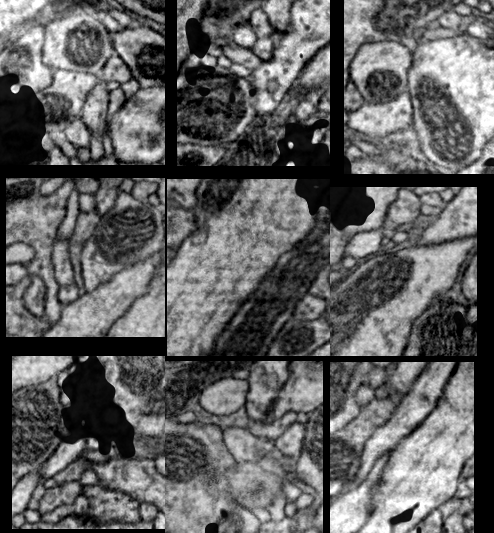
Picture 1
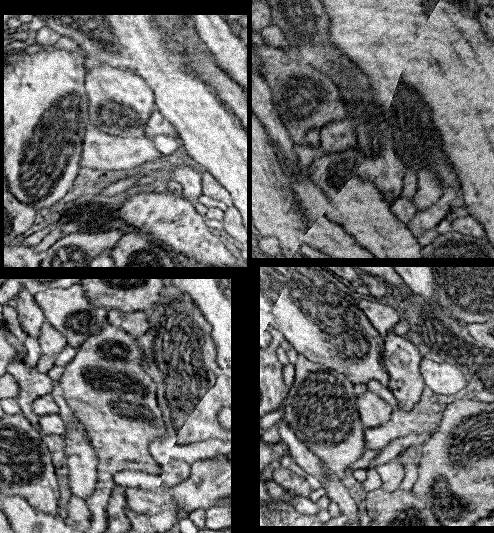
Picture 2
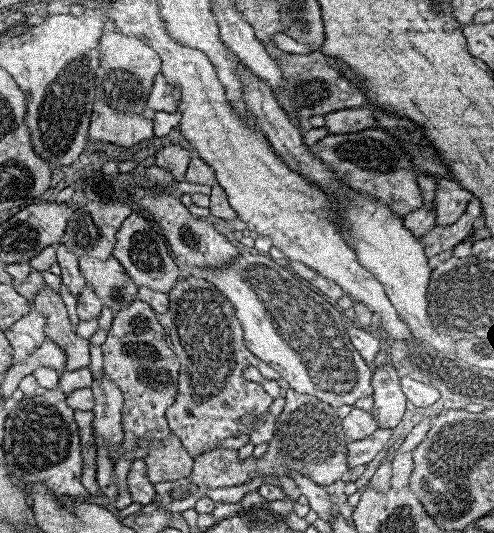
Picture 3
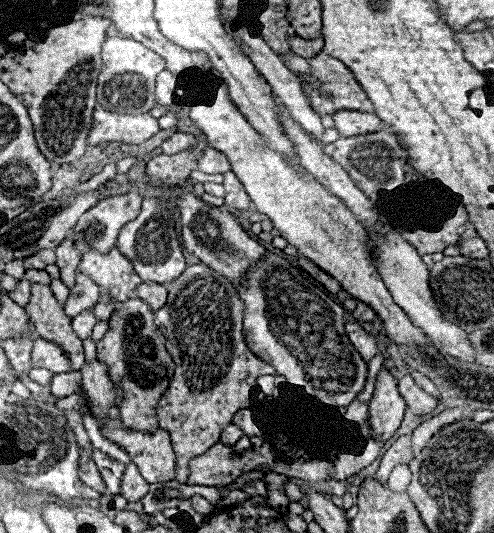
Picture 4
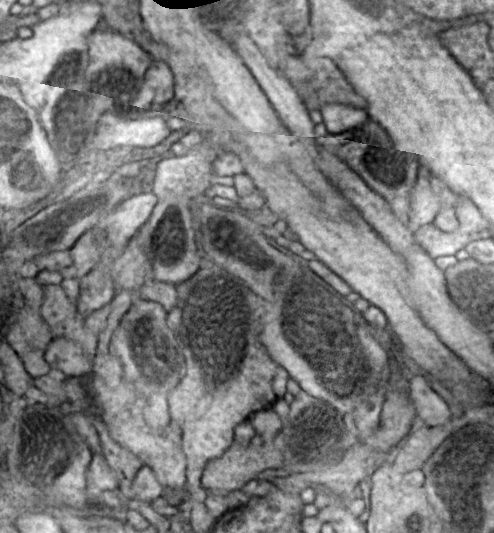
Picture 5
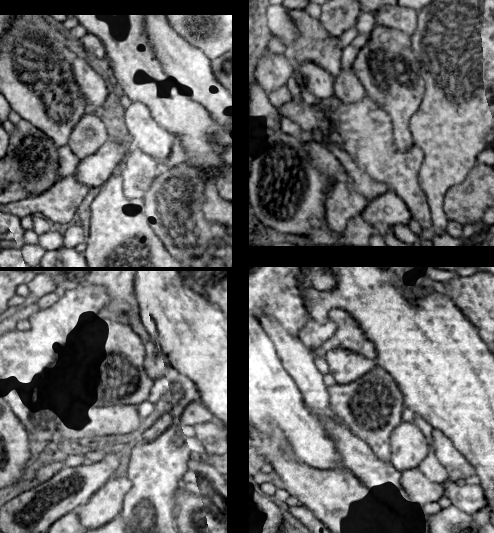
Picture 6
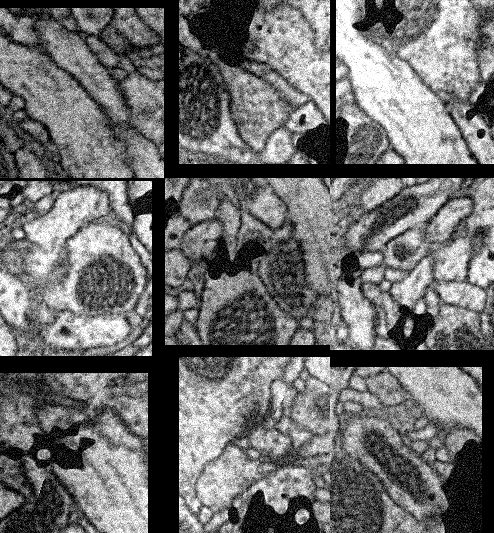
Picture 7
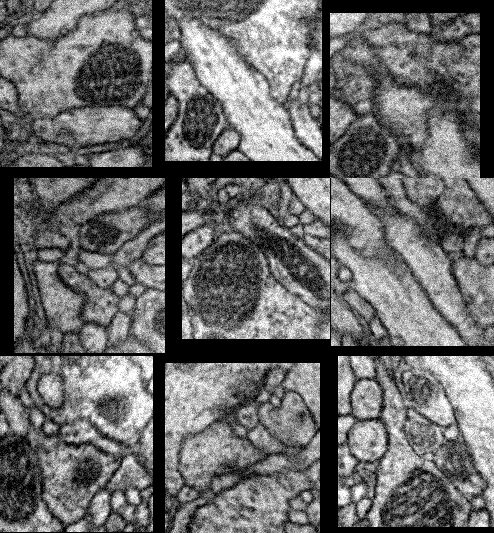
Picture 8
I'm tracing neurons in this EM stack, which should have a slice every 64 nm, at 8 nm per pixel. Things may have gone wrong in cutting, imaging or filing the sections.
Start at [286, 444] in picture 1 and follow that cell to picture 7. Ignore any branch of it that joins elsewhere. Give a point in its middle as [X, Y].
[199, 204]

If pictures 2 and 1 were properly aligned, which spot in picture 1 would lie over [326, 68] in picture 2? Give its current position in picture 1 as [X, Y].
[326, 252]

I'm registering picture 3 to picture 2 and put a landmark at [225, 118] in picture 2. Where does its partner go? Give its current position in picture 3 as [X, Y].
[224, 93]

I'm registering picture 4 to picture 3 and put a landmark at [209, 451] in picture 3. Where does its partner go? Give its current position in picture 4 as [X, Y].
[199, 452]

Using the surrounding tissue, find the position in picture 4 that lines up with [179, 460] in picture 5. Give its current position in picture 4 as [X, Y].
[167, 457]

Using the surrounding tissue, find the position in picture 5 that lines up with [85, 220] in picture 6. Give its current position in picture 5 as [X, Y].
[366, 493]

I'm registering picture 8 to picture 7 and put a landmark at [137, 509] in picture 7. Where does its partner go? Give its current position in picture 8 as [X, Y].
[468, 161]

